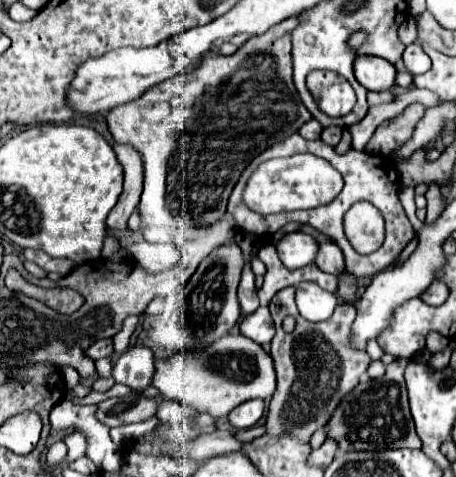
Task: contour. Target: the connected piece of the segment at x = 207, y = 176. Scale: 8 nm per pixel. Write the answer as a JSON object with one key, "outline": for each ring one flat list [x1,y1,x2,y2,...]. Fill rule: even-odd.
{"outline":[[296,16,282,20,282,24,276,24,268,32,246,40,236,54,228,58,204,58,194,72,168,78,146,90,140,98,120,104,106,114,106,124,112,138,134,146,142,156,144,192,140,196,138,210,144,226,162,224,164,210,190,216,196,224,214,224,214,220,226,212,228,196,254,156,286,140,312,118,292,82,290,30,296,28,296,22]]}

